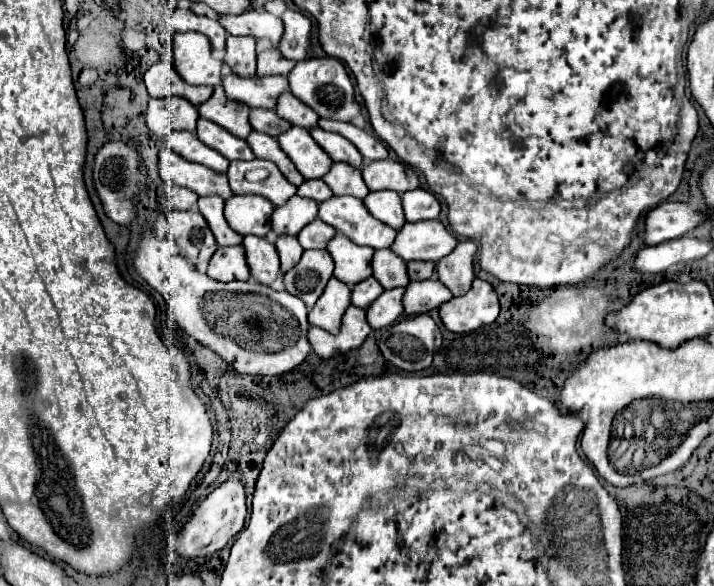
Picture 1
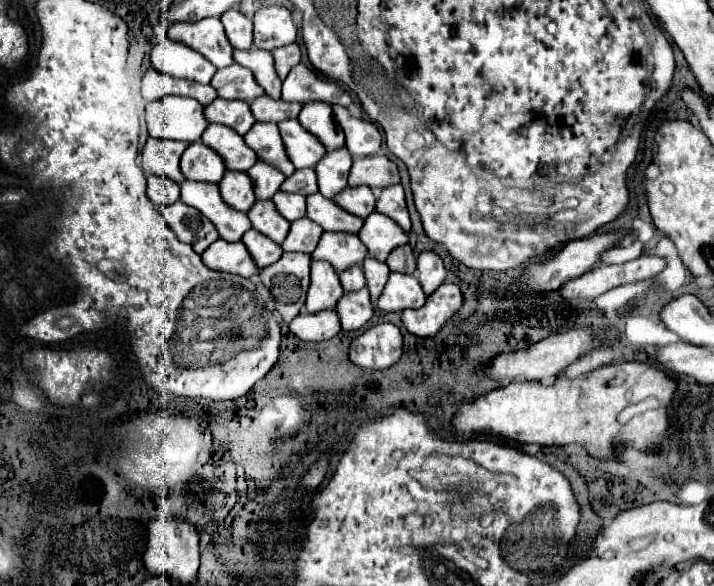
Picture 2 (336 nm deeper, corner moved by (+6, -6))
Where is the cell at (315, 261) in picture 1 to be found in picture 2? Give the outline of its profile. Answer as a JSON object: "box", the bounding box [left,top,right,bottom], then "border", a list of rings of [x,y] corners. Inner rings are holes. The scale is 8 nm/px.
{"box":[260,252,310,324],"border":[[[284,252],[282,260],[260,270],[260,278],[270,290],[276,310],[290,324],[306,302],[310,284],[310,256],[300,252]]]}

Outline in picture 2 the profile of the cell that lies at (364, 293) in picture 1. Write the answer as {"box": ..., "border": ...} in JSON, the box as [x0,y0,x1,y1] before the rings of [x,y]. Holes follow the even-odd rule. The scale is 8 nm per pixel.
{"box":[340,264,366,292],"border":[[[356,264],[356,266],[346,268],[344,272],[340,272],[340,282],[342,282],[344,292],[354,292],[354,290],[364,288],[366,286],[366,278],[364,278],[362,266]]]}

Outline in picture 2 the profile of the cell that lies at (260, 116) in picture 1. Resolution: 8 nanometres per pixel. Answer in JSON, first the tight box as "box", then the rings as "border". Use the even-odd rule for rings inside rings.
{"box":[250,96,302,122],"border":[[[260,96],[250,104],[250,108],[252,108],[252,114],[258,122],[282,122],[288,118],[298,118],[302,104],[284,102],[282,98],[274,100],[270,96]]]}

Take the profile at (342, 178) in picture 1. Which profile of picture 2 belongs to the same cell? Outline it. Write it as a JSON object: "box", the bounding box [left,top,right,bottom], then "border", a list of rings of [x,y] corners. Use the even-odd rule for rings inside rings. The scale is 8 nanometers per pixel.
{"box":[316,146,352,198],"border":[[[346,146],[326,152],[322,160],[316,164],[316,176],[318,176],[318,188],[320,194],[326,198],[336,196],[344,186],[348,186],[348,172],[352,166],[352,156]]]}

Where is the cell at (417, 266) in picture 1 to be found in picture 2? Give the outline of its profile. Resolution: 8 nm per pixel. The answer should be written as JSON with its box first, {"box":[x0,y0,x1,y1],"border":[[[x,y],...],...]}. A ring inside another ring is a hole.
{"box":[386,244,416,274],"border":[[[408,244],[404,246],[398,246],[390,252],[388,260],[386,260],[388,268],[392,272],[402,272],[402,274],[414,274],[416,270],[416,256],[412,252],[412,248]]]}

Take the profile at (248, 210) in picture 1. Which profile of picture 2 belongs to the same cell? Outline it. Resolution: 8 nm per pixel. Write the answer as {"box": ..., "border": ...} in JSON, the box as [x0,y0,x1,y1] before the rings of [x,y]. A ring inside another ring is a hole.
{"box":[220,170,256,212],"border":[[[228,170],[220,180],[220,194],[228,206],[240,212],[248,212],[256,200],[252,190],[252,180],[246,172]]]}

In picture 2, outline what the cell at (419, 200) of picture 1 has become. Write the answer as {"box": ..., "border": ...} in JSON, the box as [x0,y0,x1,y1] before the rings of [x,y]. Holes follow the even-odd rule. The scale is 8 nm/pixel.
{"box":[376,184,410,232],"border":[[[394,184],[382,190],[380,198],[376,200],[376,210],[392,218],[404,232],[410,232],[410,216],[404,200],[404,190],[400,184]]]}

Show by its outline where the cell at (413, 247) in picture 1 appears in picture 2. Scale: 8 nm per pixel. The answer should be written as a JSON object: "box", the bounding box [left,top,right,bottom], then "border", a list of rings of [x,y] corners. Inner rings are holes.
{"box":[358,212,408,262],"border":[[[372,212],[368,220],[364,220],[364,226],[358,232],[358,238],[368,248],[368,256],[386,262],[388,254],[408,242],[408,234],[388,216],[382,216],[380,212]]]}

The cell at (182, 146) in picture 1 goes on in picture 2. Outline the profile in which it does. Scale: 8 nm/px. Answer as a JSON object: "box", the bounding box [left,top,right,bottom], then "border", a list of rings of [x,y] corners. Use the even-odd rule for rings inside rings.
{"box":[180,142,226,182],"border":[[[194,142],[186,148],[180,166],[184,178],[198,182],[220,182],[226,172],[222,156],[202,142]]]}

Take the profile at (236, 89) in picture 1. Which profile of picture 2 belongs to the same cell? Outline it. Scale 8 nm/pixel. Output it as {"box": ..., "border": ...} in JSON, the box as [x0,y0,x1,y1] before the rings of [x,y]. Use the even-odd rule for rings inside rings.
{"box":[212,64,264,102],"border":[[[232,64],[228,68],[218,70],[212,78],[212,86],[218,90],[218,96],[226,98],[226,100],[236,98],[236,100],[252,102],[254,98],[264,94],[264,90],[262,90],[262,86],[258,86],[254,74],[240,64]]]}

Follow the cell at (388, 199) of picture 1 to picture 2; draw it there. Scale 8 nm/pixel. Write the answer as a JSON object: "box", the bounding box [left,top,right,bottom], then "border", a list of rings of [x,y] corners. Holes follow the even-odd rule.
{"box":[332,186,376,218],"border":[[[346,186],[332,200],[340,208],[344,208],[346,212],[350,212],[354,216],[360,216],[360,218],[366,218],[368,214],[372,214],[374,204],[376,204],[376,198],[374,198],[374,194],[372,194],[372,190],[368,186],[356,186],[356,188]]]}

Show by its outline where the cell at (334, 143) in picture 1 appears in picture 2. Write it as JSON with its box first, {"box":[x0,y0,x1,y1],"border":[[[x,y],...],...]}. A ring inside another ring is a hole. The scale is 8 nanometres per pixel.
{"box":[298,102,344,150],"border":[[[306,102],[302,106],[298,120],[304,128],[308,128],[308,132],[312,132],[314,136],[318,136],[322,140],[326,150],[336,150],[336,148],[340,148],[340,144],[344,144],[344,132],[336,124],[330,104]]]}

